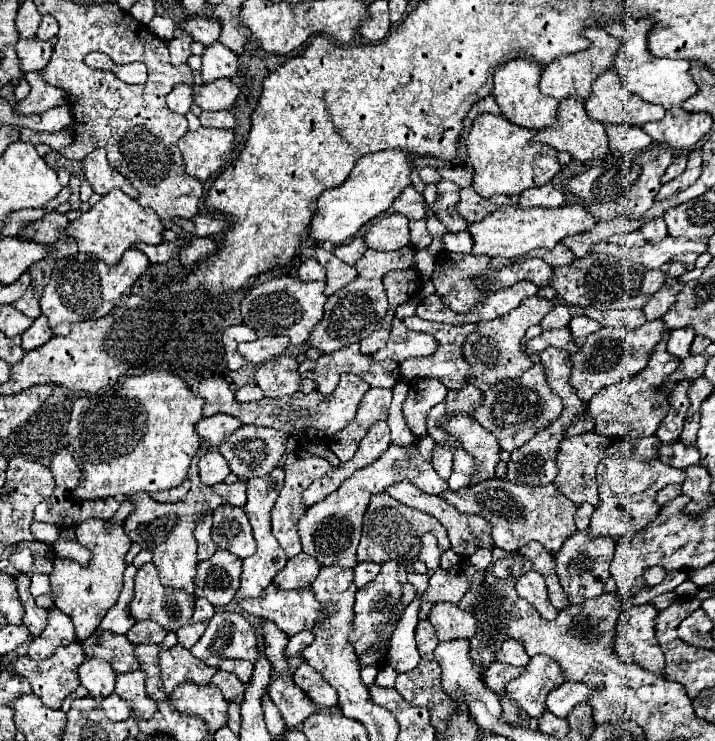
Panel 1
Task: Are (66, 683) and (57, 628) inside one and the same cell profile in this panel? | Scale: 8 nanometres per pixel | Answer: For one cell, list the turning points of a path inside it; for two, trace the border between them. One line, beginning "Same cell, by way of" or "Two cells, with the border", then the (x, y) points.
Two cells, with the border (28, 656), (30, 657), (30, 659), (40, 662), (54, 655), (54, 653), (60, 647), (71, 645), (72, 643), (74, 643), (74, 641), (77, 640)

